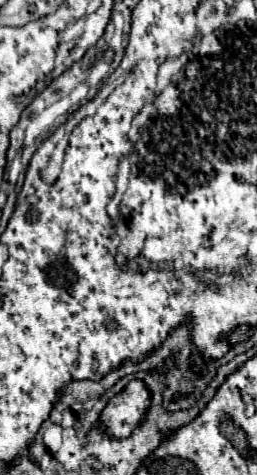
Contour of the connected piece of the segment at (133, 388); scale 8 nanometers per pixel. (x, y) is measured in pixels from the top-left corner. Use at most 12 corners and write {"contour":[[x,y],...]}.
{"contour":[[132,379],[100,413],[110,439],[140,427],[152,403],[144,381]]}

